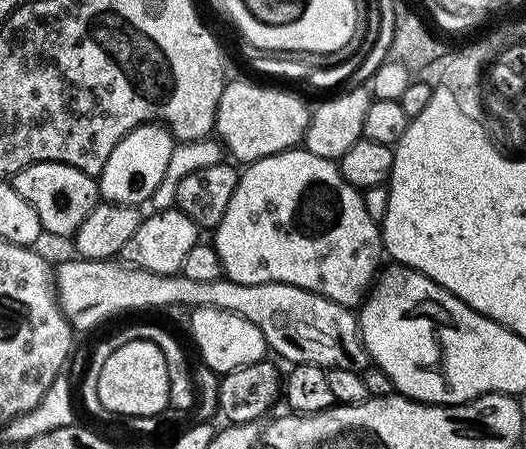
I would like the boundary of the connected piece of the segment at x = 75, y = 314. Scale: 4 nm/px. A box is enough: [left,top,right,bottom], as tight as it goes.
[53,256,369,372]

